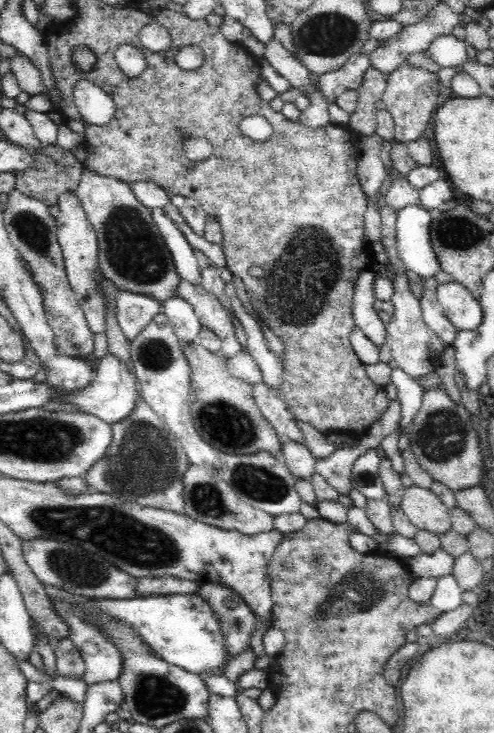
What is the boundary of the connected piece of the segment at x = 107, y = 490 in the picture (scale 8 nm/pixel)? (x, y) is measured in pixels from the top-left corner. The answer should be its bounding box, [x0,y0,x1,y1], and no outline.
[52,382,189,515]

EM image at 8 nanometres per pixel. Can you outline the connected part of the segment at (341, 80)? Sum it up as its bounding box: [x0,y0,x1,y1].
[319,52,371,102]

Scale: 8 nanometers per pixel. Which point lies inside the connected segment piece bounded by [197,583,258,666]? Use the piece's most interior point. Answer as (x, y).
(238, 623)

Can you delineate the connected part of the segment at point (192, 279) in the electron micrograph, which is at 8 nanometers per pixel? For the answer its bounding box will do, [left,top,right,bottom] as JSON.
[151,208,201,284]

